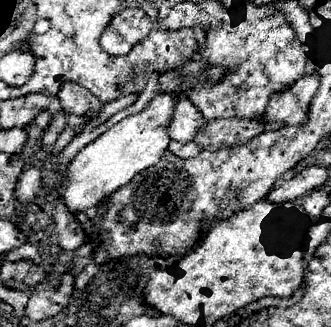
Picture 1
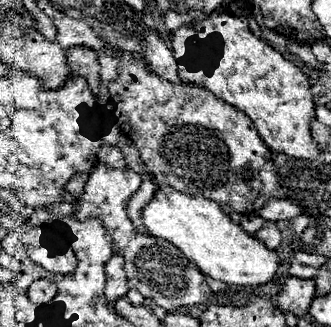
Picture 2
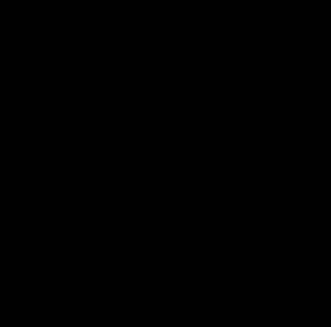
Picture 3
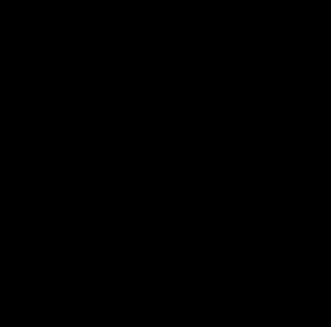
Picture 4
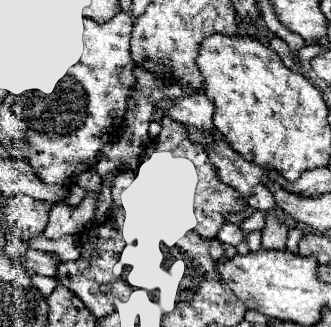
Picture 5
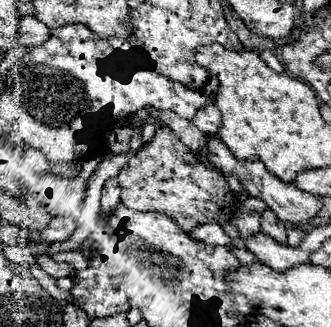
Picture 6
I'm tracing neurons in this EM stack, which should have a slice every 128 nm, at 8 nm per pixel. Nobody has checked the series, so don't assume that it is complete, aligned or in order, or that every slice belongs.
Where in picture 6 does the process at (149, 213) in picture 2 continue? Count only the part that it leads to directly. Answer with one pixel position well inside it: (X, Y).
(315, 301)

